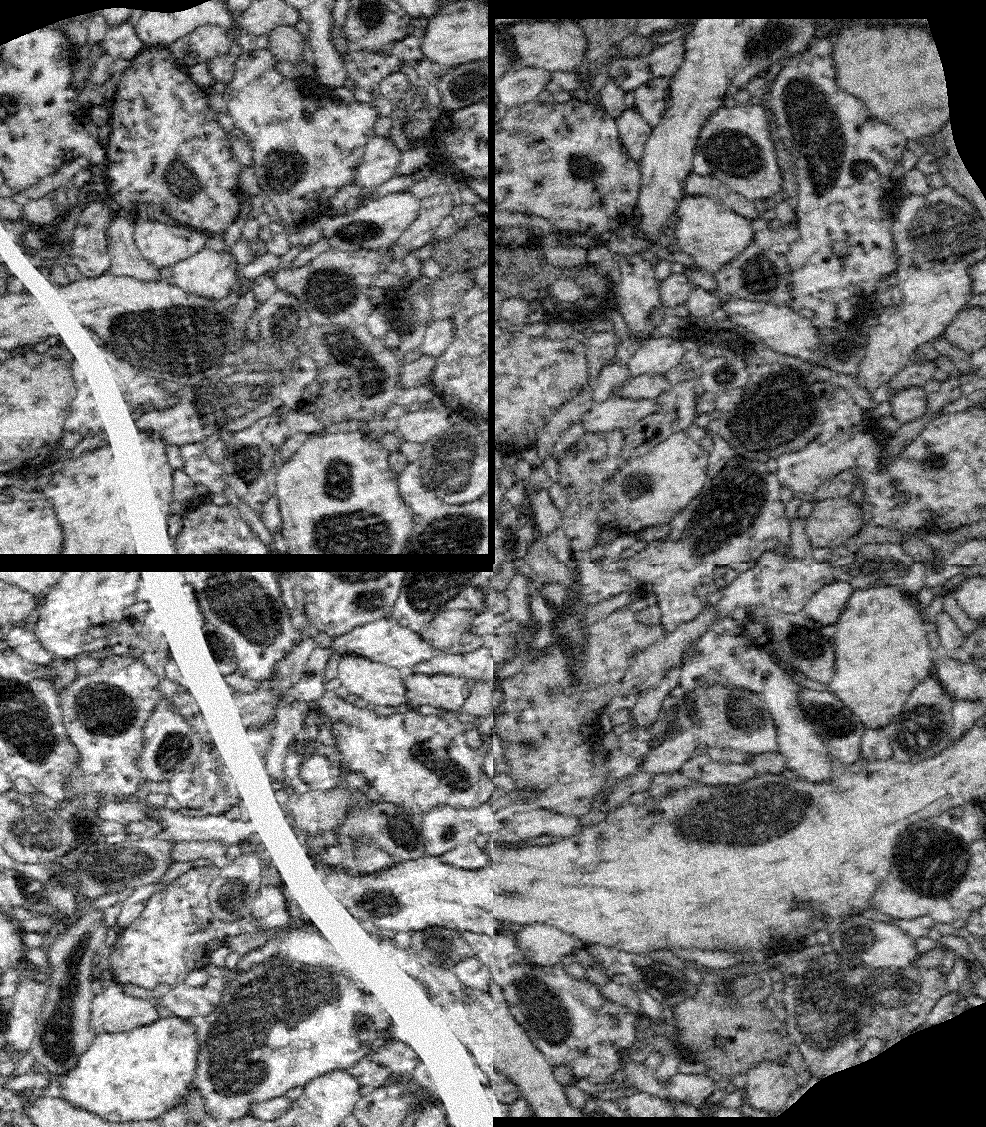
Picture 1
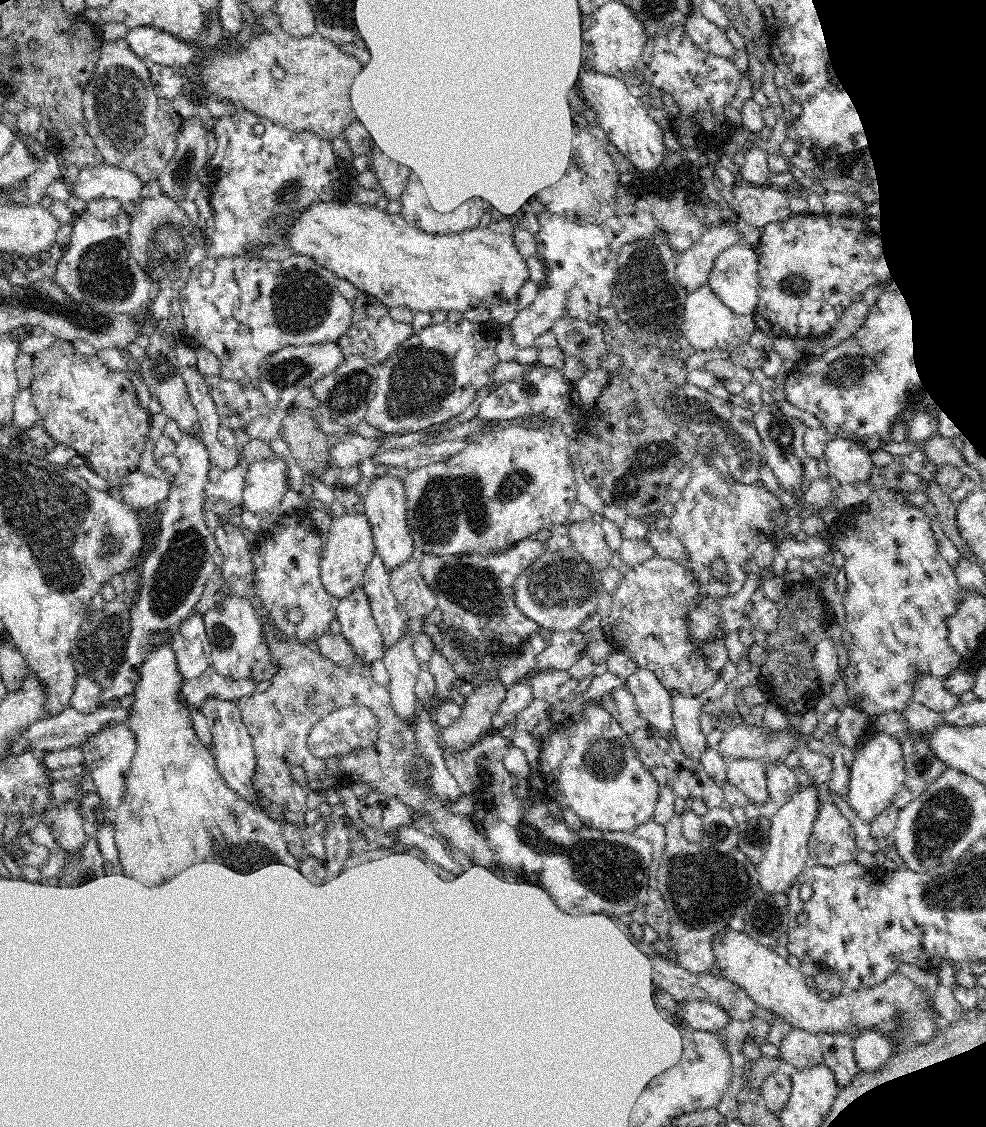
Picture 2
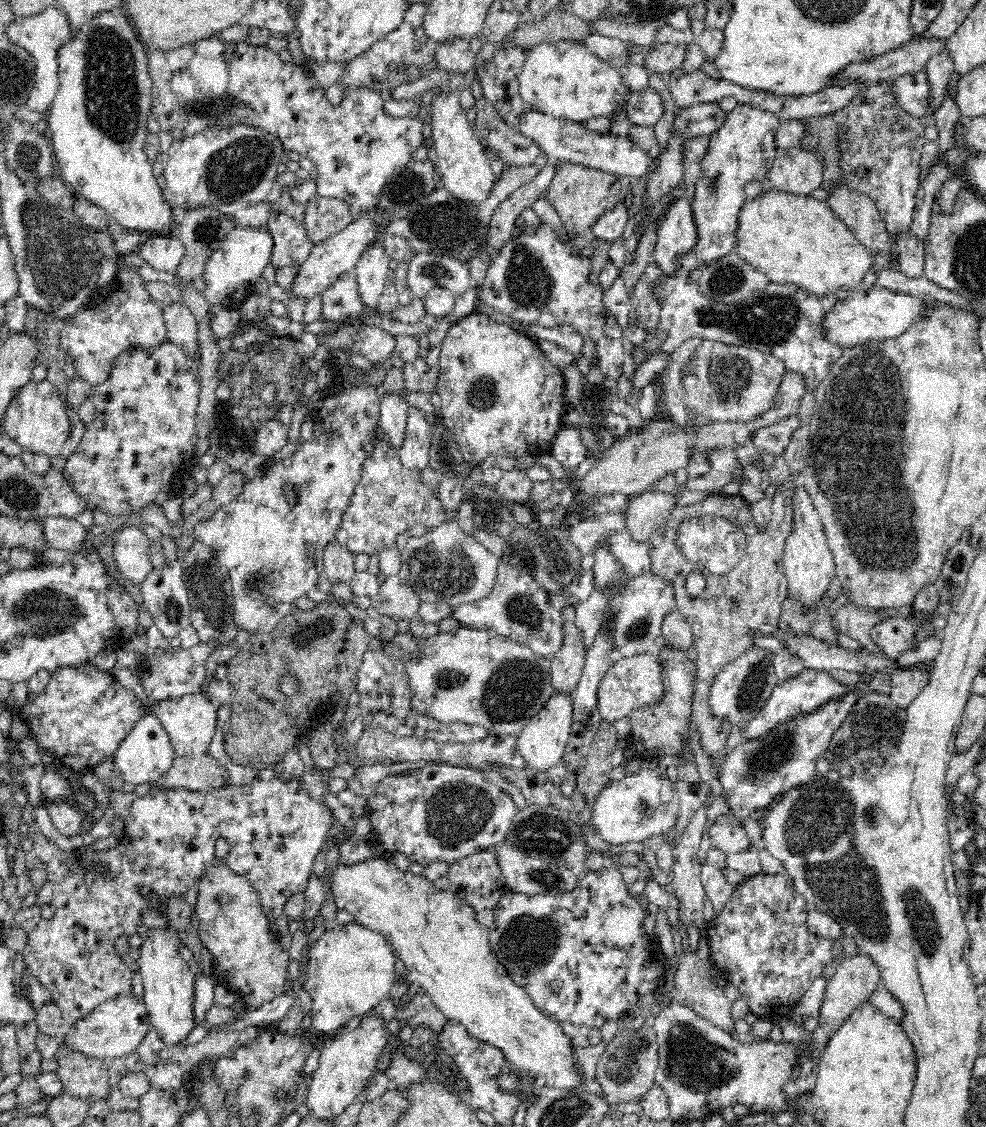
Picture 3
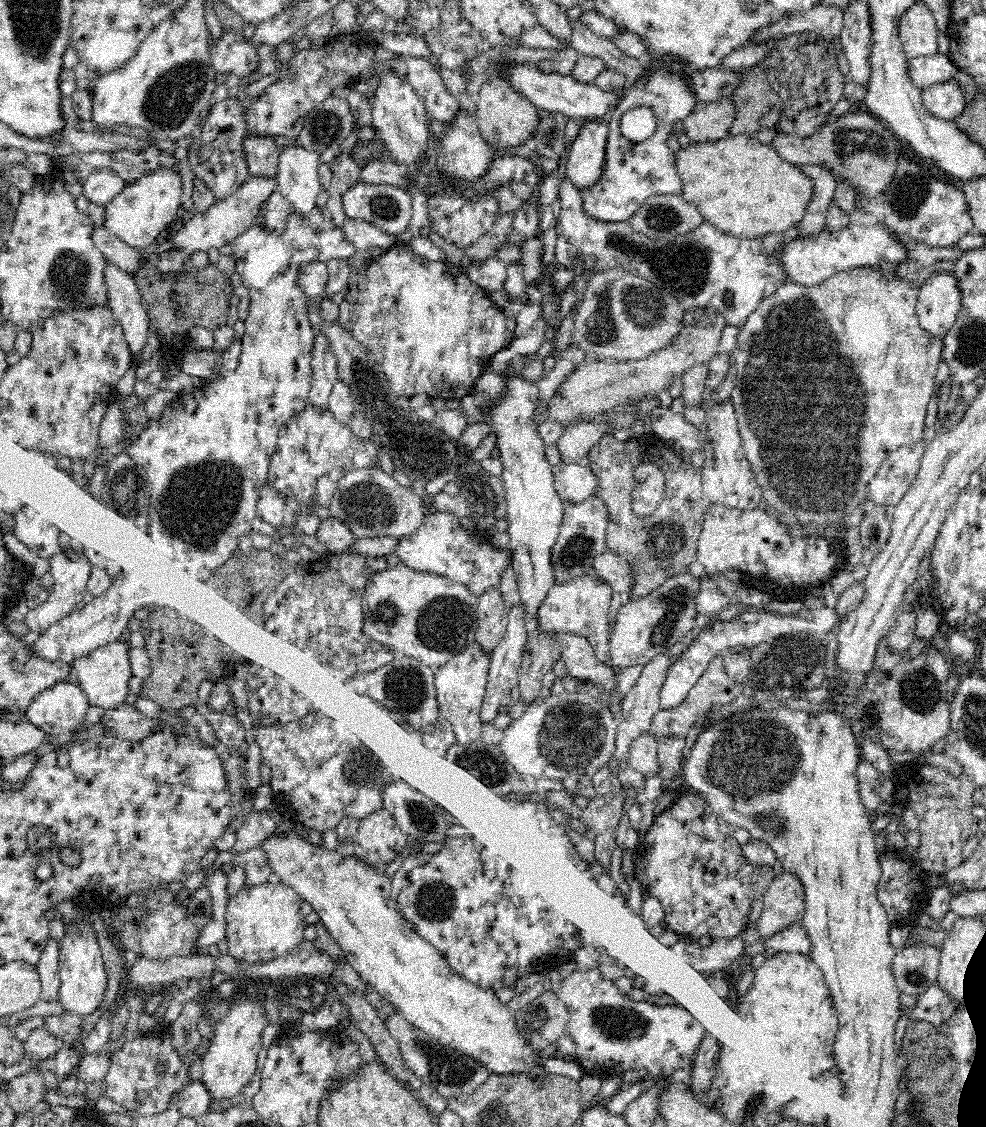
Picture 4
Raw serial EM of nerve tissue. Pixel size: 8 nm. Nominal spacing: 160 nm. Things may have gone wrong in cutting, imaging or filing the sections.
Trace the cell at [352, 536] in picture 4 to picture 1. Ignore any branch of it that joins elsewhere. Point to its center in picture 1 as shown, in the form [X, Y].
[420, 427]

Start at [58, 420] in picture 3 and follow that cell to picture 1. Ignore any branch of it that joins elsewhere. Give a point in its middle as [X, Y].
[463, 32]

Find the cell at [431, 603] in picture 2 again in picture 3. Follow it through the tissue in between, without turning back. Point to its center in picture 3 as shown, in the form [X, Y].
[567, 666]

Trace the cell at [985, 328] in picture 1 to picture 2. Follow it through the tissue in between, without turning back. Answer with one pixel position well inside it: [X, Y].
[800, 1048]

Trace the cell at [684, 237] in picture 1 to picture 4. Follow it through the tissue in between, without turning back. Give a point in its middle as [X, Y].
[148, 206]

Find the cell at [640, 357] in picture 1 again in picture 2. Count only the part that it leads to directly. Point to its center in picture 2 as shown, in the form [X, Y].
[747, 775]

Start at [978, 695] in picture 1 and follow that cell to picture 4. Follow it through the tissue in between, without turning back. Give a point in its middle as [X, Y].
[709, 123]

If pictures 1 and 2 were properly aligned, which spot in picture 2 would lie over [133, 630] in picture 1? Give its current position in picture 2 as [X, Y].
[386, 315]

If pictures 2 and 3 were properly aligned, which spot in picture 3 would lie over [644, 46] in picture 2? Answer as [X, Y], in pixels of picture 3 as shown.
[103, 997]

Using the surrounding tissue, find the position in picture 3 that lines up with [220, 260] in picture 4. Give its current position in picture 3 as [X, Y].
[295, 330]

